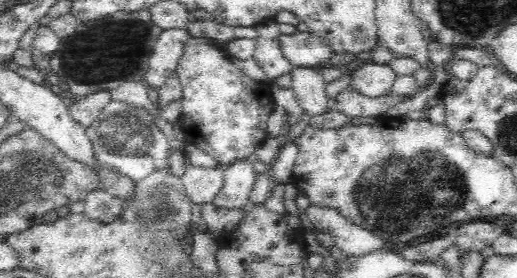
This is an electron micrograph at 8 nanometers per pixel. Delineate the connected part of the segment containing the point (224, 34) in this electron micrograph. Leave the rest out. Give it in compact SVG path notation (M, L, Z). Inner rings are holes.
M210 19L194 20L188 22L185 28L194 38L206 38L220 41L230 41L233 39L253 39L257 40L260 36L256 25L250 27L229 26L214 23Z

